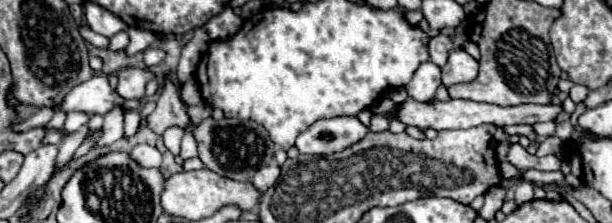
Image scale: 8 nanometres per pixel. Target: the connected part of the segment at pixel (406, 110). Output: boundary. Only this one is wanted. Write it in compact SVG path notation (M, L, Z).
M407 99L399 111L397 119L401 119L405 125L415 125L415 127L433 127L437 131L441 129L469 129L481 123L491 123L497 127L503 125L533 125L539 121L553 121L561 113L559 105L517 105L517 107L499 107L499 105L489 105L489 103L475 103L475 101L465 101L465 99L451 99L447 103L443 101L431 101L431 103L419 103L415 99Z

